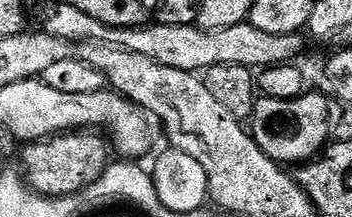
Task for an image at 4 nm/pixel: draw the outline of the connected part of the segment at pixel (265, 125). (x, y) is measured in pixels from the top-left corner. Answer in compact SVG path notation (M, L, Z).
M304 93L296 99L268 99L266 97L256 98L255 112L249 120L249 134L257 141L257 145L268 155L274 163L288 165L302 165L318 156L328 146L327 134L331 131L331 111L327 108L326 94L310 95Z

